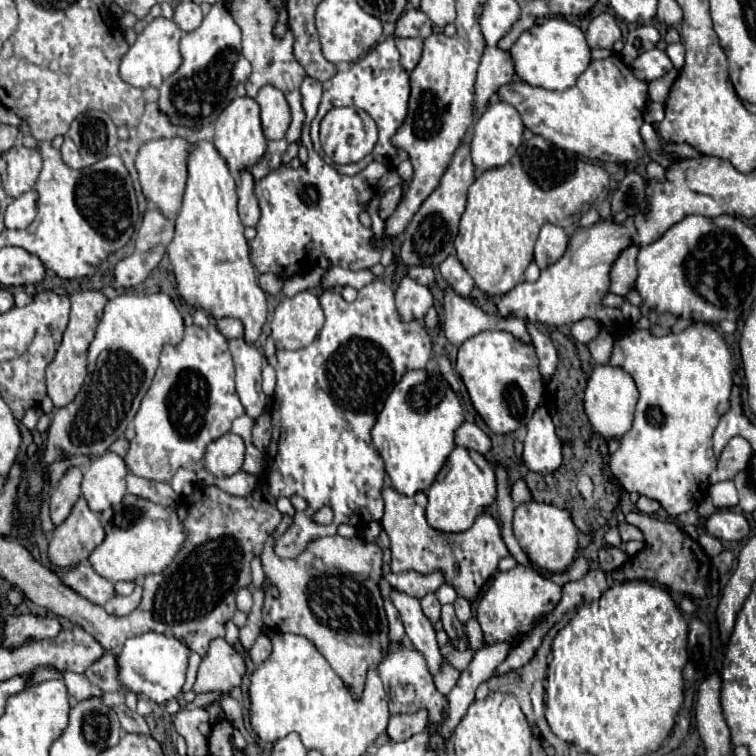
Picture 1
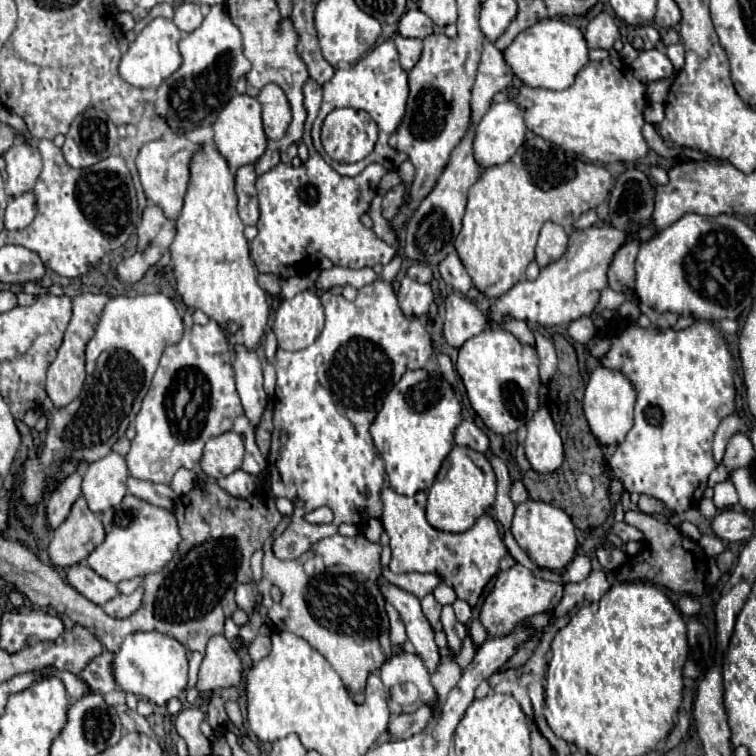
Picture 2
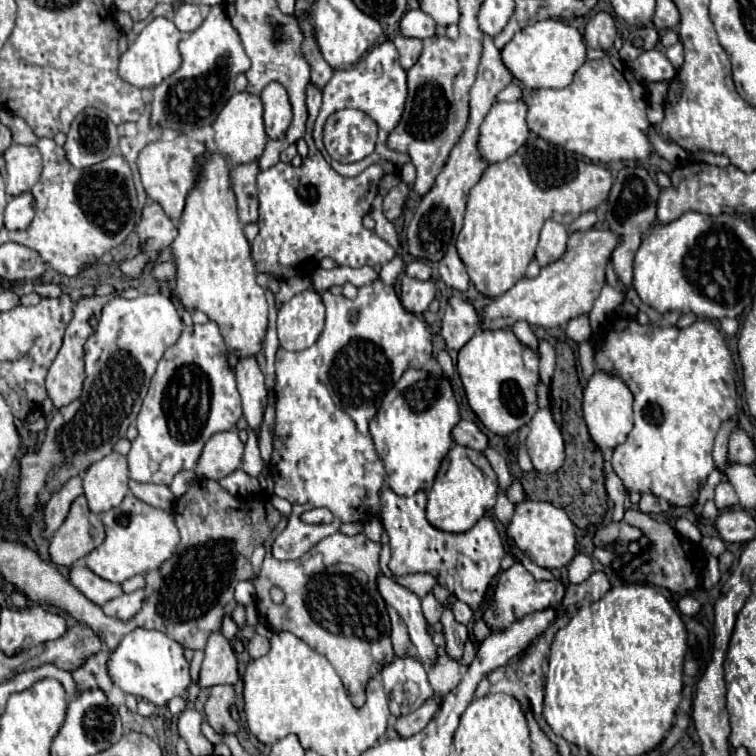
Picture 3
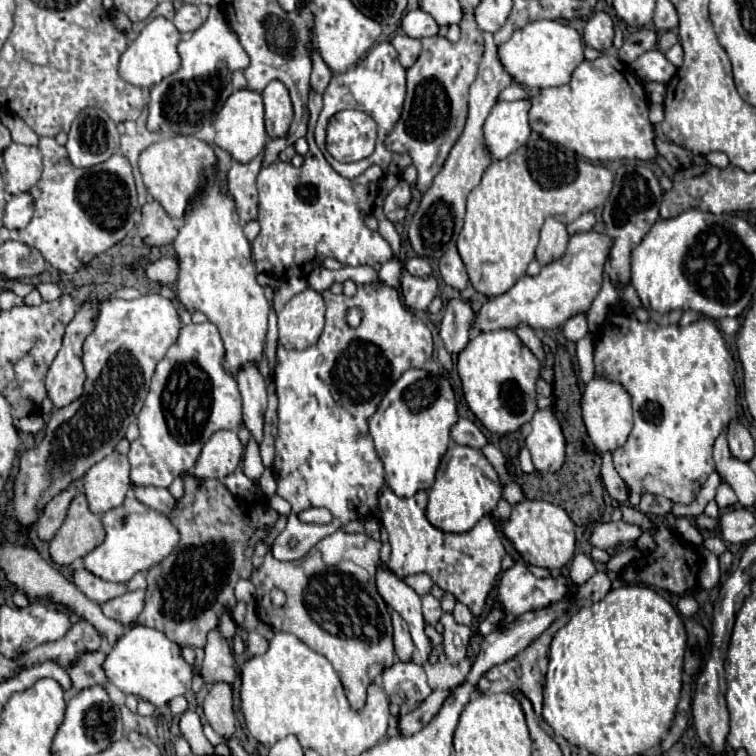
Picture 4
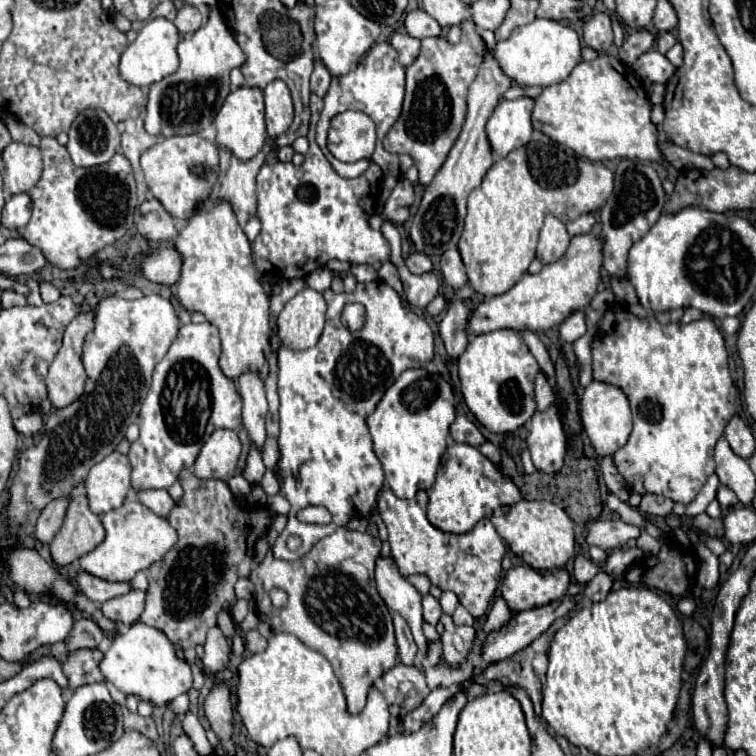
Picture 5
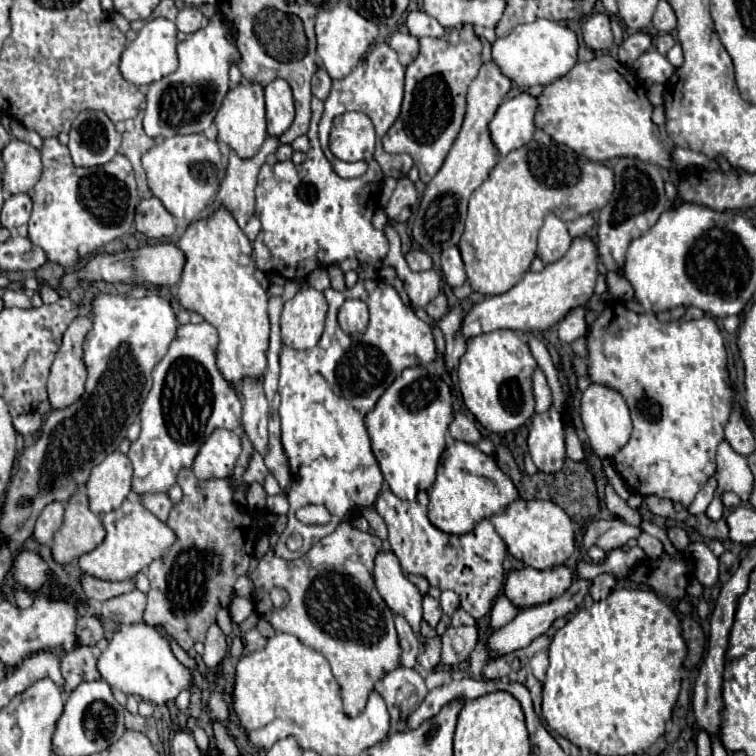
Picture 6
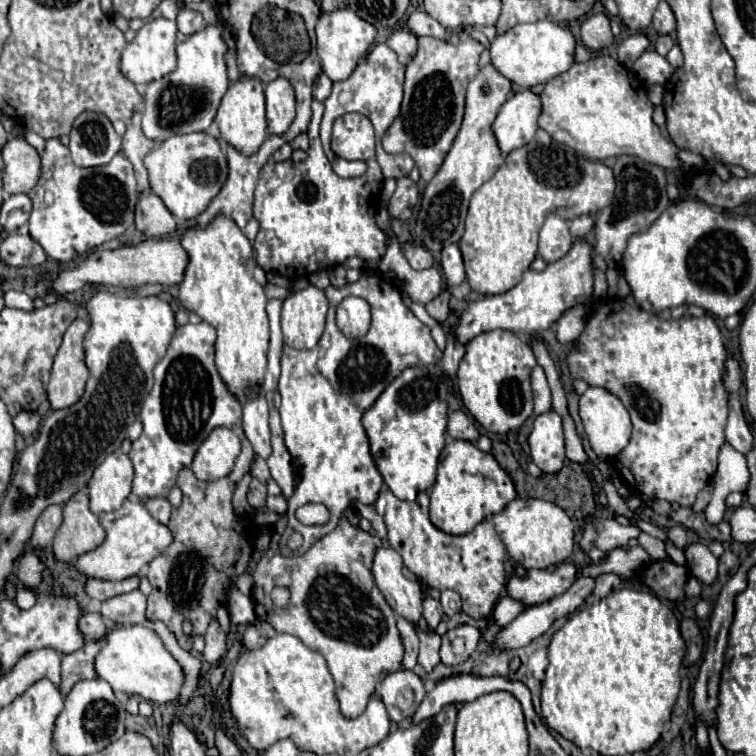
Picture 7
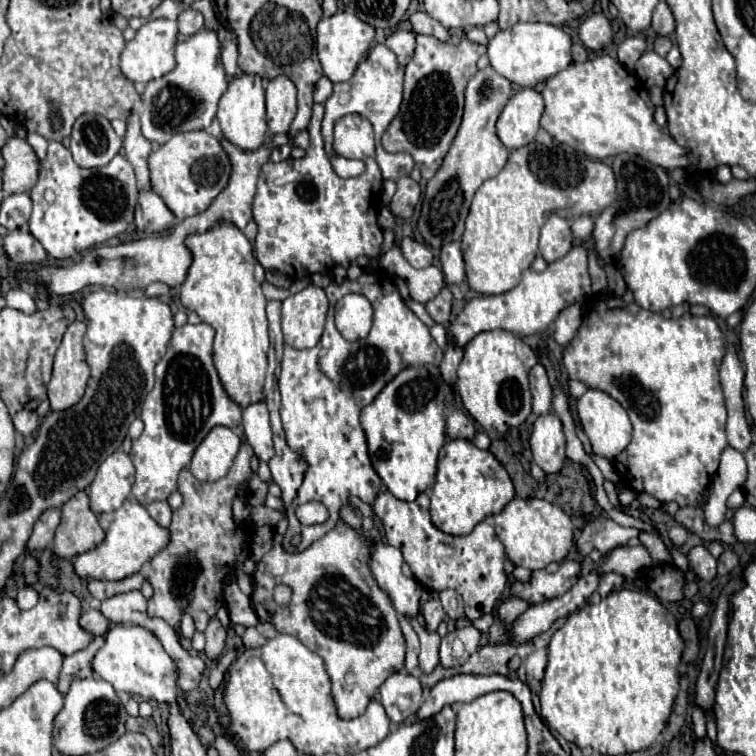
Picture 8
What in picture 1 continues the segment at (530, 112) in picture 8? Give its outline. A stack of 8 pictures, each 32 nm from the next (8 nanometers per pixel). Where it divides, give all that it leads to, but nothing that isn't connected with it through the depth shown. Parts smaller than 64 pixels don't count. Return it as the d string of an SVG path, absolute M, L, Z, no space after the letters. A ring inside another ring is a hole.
M506 102L488 106L486 112L474 122L474 130L472 130L470 154L472 154L472 164L474 164L476 172L504 166L516 154L516 148L522 142L522 132L524 132L524 124L522 124L522 118L516 108L512 108Z

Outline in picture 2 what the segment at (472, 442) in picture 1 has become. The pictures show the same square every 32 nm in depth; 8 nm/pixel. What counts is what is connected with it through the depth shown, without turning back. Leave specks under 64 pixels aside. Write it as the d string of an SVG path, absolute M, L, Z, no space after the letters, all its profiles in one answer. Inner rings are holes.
M466 420L454 430L454 442L458 446L466 446L478 452L486 452L490 448L488 436L474 422L466 422Z

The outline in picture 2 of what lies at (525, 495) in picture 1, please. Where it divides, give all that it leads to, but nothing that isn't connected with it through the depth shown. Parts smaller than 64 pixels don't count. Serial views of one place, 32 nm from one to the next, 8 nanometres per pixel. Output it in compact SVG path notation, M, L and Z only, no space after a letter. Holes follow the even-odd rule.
M516 480L516 482L512 484L510 498L512 498L512 502L514 502L514 504L520 504L520 502L526 502L526 500L528 500L528 492L526 492L526 488L524 488L522 480Z

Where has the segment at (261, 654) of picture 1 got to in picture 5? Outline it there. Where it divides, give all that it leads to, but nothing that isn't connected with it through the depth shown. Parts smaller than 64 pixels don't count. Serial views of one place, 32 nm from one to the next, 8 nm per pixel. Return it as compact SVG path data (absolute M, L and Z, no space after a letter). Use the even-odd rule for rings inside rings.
M250 630L250 632L246 634L246 652L248 652L248 654L264 652L266 644L268 644L266 638L262 638L262 636L258 634L258 630Z

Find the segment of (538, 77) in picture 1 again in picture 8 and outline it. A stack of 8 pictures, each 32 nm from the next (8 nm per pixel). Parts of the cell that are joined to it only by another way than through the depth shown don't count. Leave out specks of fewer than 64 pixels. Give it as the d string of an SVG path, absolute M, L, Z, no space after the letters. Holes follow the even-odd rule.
M534 22L534 24L516 24L508 30L498 32L488 42L490 66L510 82L520 88L532 88L538 82L546 82L556 72L562 72L572 64L572 36L560 26Z

